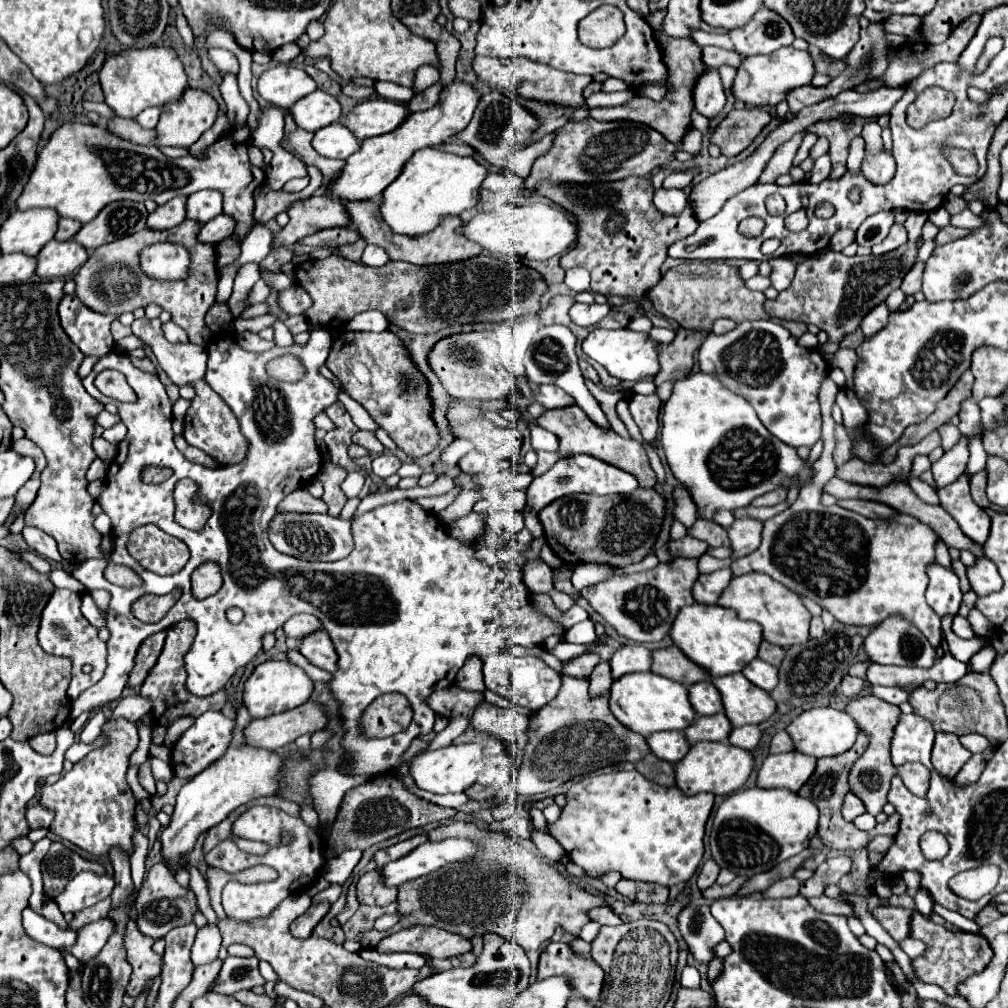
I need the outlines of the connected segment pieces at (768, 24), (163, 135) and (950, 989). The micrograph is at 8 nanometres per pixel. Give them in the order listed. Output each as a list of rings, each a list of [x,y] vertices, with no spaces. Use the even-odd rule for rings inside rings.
[[[762,8],[752,18],[752,22],[734,28],[728,34],[696,30],[692,32],[692,38],[696,38],[701,47],[716,46],[734,50],[742,56],[754,56],[754,54],[772,54],[782,46],[790,46],[796,36],[790,24],[778,12],[770,8]]]
[[[188,88],[180,102],[162,108],[156,146],[192,146],[216,120],[218,102],[204,90]]]
[[[914,912],[912,916],[912,938],[920,938],[922,942],[928,942],[928,954],[912,960],[916,978],[920,982],[938,984],[950,996],[956,994],[958,982],[964,982],[968,974],[976,974],[978,970],[984,970],[984,966],[988,966],[994,954],[984,936],[968,934],[968,932],[950,932],[944,926],[938,926],[932,920],[924,918],[920,912]]]

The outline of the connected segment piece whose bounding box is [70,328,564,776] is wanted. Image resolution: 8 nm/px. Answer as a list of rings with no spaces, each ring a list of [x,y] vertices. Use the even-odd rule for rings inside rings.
[[[312,330],[312,338],[304,344],[304,346],[300,346],[300,344],[296,344],[296,346],[290,346],[290,348],[274,348],[274,350],[268,350],[268,352],[262,352],[262,354],[258,354],[258,352],[248,352],[248,350],[244,350],[244,348],[240,348],[238,346],[238,342],[236,342],[236,336],[234,334],[228,334],[228,332],[224,332],[224,334],[220,334],[220,336],[216,336],[216,338],[212,338],[212,342],[208,344],[208,348],[206,348],[206,352],[208,352],[208,372],[206,372],[206,380],[210,382],[210,386],[222,396],[222,400],[232,408],[232,412],[236,414],[236,418],[240,420],[240,426],[242,426],[242,432],[246,434],[246,438],[248,438],[248,442],[250,442],[250,450],[248,450],[248,456],[246,456],[246,460],[244,462],[240,462],[240,464],[236,464],[236,466],[222,466],[222,468],[204,468],[204,466],[200,466],[200,464],[194,464],[194,462],[190,462],[190,460],[186,460],[176,448],[174,448],[174,432],[172,430],[172,402],[170,398],[168,398],[168,394],[166,394],[166,388],[162,386],[162,382],[158,380],[158,376],[156,374],[148,374],[148,372],[142,372],[140,368],[136,368],[132,362],[130,362],[130,358],[126,356],[126,354],[120,354],[120,352],[110,352],[108,356],[102,356],[96,364],[94,364],[94,368],[92,368],[92,372],[88,374],[88,378],[84,378],[84,388],[88,390],[88,394],[92,394],[96,400],[100,400],[100,402],[114,402],[116,406],[118,406],[118,410],[120,410],[120,418],[122,418],[122,422],[124,422],[124,426],[128,428],[128,432],[126,432],[126,438],[118,444],[118,454],[116,454],[116,458],[112,460],[112,464],[108,466],[108,474],[106,474],[106,486],[104,486],[104,490],[102,490],[102,494],[96,498],[96,502],[100,504],[100,508],[102,508],[102,512],[104,514],[108,514],[110,516],[110,520],[112,520],[112,538],[114,538],[114,550],[112,550],[112,562],[114,564],[124,564],[124,566],[130,566],[130,568],[134,568],[140,576],[142,576],[142,580],[144,580],[144,584],[140,586],[140,588],[120,588],[120,586],[114,586],[114,584],[110,584],[106,578],[104,578],[104,568],[106,568],[106,560],[88,560],[88,562],[82,562],[80,566],[74,566],[74,570],[72,570],[72,576],[78,580],[78,582],[82,582],[84,584],[84,588],[104,588],[104,590],[108,590],[110,594],[112,594],[112,602],[110,602],[110,608],[106,610],[106,618],[108,618],[108,630],[110,630],[110,640],[108,640],[108,668],[106,668],[106,674],[104,674],[104,678],[96,684],[96,686],[92,686],[92,688],[88,688],[76,702],[72,702],[72,710],[70,710],[70,714],[72,714],[72,718],[78,718],[82,712],[86,712],[86,710],[92,710],[92,712],[96,712],[96,710],[100,710],[104,704],[108,704],[108,702],[112,702],[112,700],[116,700],[120,694],[122,694],[122,690],[124,690],[124,686],[128,684],[128,678],[130,678],[130,672],[132,672],[132,668],[134,668],[134,656],[136,656],[136,652],[138,652],[138,648],[140,648],[140,644],[148,638],[148,636],[152,636],[154,632],[160,632],[162,630],[167,629],[168,627],[177,624],[181,620],[194,620],[196,622],[196,626],[198,626],[198,634],[196,634],[196,640],[194,640],[194,644],[192,644],[192,648],[190,648],[190,652],[186,654],[186,672],[188,672],[188,680],[186,680],[186,686],[188,686],[188,690],[192,692],[192,694],[196,694],[196,696],[208,696],[208,694],[212,694],[212,692],[216,692],[216,690],[220,690],[220,688],[224,688],[226,686],[226,682],[234,676],[234,672],[236,670],[240,670],[240,668],[244,668],[260,650],[262,650],[262,636],[264,634],[268,634],[268,632],[276,632],[278,628],[280,628],[280,624],[286,620],[286,618],[290,618],[292,614],[298,614],[298,612],[310,612],[310,614],[314,614],[320,622],[322,622],[322,626],[324,626],[324,630],[330,634],[330,638],[332,638],[332,642],[334,642],[334,646],[336,646],[336,652],[338,652],[338,672],[332,676],[332,680],[330,680],[330,690],[332,690],[332,694],[338,698],[338,702],[342,704],[342,720],[344,720],[344,728],[346,728],[346,734],[344,734],[344,746],[348,748],[348,762],[342,766],[342,774],[348,774],[348,776],[354,776],[354,774],[376,774],[376,772],[386,772],[386,770],[390,770],[390,768],[394,768],[396,764],[400,764],[402,762],[402,752],[410,746],[410,742],[412,742],[412,738],[416,738],[416,736],[424,736],[424,734],[428,734],[433,731],[433,726],[435,723],[436,714],[432,711],[429,706],[426,706],[426,698],[432,694],[432,690],[434,690],[434,686],[438,684],[438,682],[442,682],[444,680],[444,684],[448,686],[448,684],[452,684],[454,682],[454,678],[456,678],[456,674],[458,674],[458,670],[464,666],[464,662],[468,660],[468,656],[478,656],[480,660],[482,660],[482,672],[484,672],[484,684],[486,684],[486,688],[488,690],[492,690],[492,692],[496,692],[496,694],[500,694],[500,696],[506,696],[506,698],[510,698],[516,706],[522,706],[522,708],[528,708],[528,710],[540,710],[542,706],[546,706],[552,698],[556,698],[556,694],[558,694],[558,690],[560,690],[560,676],[552,670],[552,668],[548,668],[542,660],[534,660],[534,664],[530,666],[530,664],[526,664],[526,670],[528,671],[516,671],[515,673],[510,674],[510,670],[516,666],[516,658],[514,656],[508,656],[506,654],[506,648],[511,647],[513,645],[524,646],[524,648],[532,648],[532,646],[538,646],[538,644],[542,644],[544,642],[544,638],[548,638],[548,636],[552,636],[552,634],[556,634],[556,636],[564,636],[564,628],[556,622],[556,620],[552,620],[550,616],[546,616],[544,612],[540,612],[536,606],[534,606],[534,602],[532,602],[532,598],[530,598],[530,588],[524,584],[524,566],[528,564],[528,560],[540,560],[540,550],[542,550],[542,546],[546,544],[546,540],[544,538],[534,538],[530,544],[528,544],[528,548],[526,548],[526,552],[520,552],[520,550],[514,550],[514,548],[508,548],[508,546],[502,546],[502,548],[490,548],[490,546],[480,546],[478,544],[478,540],[474,542],[474,544],[462,544],[458,538],[454,538],[454,536],[450,536],[448,532],[446,532],[446,528],[444,528],[444,524],[432,514],[432,512],[428,512],[428,510],[424,510],[416,500],[400,500],[400,502],[394,502],[394,504],[386,504],[386,506],[380,506],[380,508],[374,508],[374,510],[370,510],[370,512],[366,512],[366,514],[360,514],[360,516],[356,516],[354,520],[352,520],[352,536],[354,536],[354,550],[344,558],[344,560],[338,560],[338,562],[308,562],[308,560],[298,560],[298,558],[292,558],[292,556],[286,556],[286,554],[282,554],[282,552],[278,552],[272,544],[270,544],[270,540],[268,540],[268,534],[266,534],[266,528],[268,528],[268,522],[272,520],[272,516],[276,514],[276,506],[280,504],[280,498],[284,498],[284,494],[290,494],[292,490],[296,490],[296,488],[300,488],[300,486],[306,486],[314,476],[316,476],[316,472],[320,470],[320,462],[322,462],[322,456],[320,456],[320,450],[314,446],[314,432],[316,432],[316,426],[314,426],[314,416],[318,414],[318,412],[322,412],[322,408],[326,408],[326,406],[332,406],[334,402],[336,402],[336,394],[338,394],[338,388],[330,382],[330,380],[326,380],[324,376],[320,376],[320,372],[318,372],[318,368],[326,362],[326,358],[328,358],[328,350],[332,348],[332,334],[330,334],[330,330]],[[284,354],[292,354],[292,356],[296,356],[302,364],[304,364],[304,368],[306,368],[306,374],[304,374],[304,378],[302,380],[298,380],[298,382],[284,382],[284,380],[276,380],[276,378],[272,378],[272,376],[268,376],[268,372],[266,372],[266,364],[270,362],[270,360],[274,360],[274,358],[278,358],[278,356],[284,356]],[[104,368],[110,368],[110,370],[118,370],[118,372],[122,372],[126,378],[128,378],[128,384],[134,388],[134,392],[138,394],[138,400],[134,402],[134,404],[126,404],[126,402],[118,402],[118,400],[112,400],[112,398],[108,398],[108,396],[104,396],[96,386],[94,386],[94,378],[96,378],[96,374],[98,372],[102,372]],[[144,466],[168,466],[168,468],[172,468],[174,472],[172,472],[172,476],[164,482],[164,484],[158,484],[158,486],[154,486],[154,484],[144,484],[142,480],[140,480],[140,472],[142,472],[142,468]],[[180,478],[192,478],[192,480],[196,480],[198,482],[198,486],[200,486],[200,494],[208,500],[208,504],[210,504],[210,508],[212,508],[212,516],[210,516],[210,520],[208,520],[208,524],[206,524],[206,528],[204,530],[200,530],[200,532],[194,532],[194,530],[188,530],[188,528],[182,528],[180,524],[176,524],[174,522],[174,502],[172,502],[172,488],[174,488],[174,484],[180,480]],[[144,524],[156,524],[156,526],[160,526],[164,532],[168,532],[168,534],[174,534],[176,538],[180,538],[182,542],[186,542],[188,544],[188,548],[192,550],[192,558],[188,560],[188,566],[180,572],[180,574],[172,574],[172,576],[158,576],[158,574],[154,574],[154,572],[148,572],[146,568],[142,568],[136,560],[130,560],[130,554],[126,552],[126,542],[128,542],[128,534],[134,530],[134,528],[138,528],[138,526],[144,526]],[[204,562],[216,562],[218,566],[220,566],[220,570],[222,570],[222,578],[224,578],[224,584],[222,584],[222,588],[214,594],[214,596],[208,596],[208,598],[204,598],[204,600],[196,600],[192,594],[190,594],[190,576],[192,576],[192,572],[200,566],[200,564],[204,564]],[[174,588],[180,588],[182,590],[182,596],[180,596],[180,600],[170,608],[170,612],[162,618],[162,620],[158,620],[158,622],[154,622],[154,624],[146,624],[146,622],[140,622],[134,614],[132,614],[132,604],[140,598],[140,596],[144,596],[144,594],[148,594],[148,592],[170,592],[170,590],[174,590]],[[232,606],[238,606],[238,608],[242,608],[244,612],[246,612],[246,616],[244,616],[244,620],[240,622],[240,624],[230,624],[228,620],[226,620],[226,610],[228,608],[232,608]],[[392,692],[396,692],[396,694],[404,694],[406,698],[408,698],[408,702],[410,702],[410,706],[412,706],[412,712],[414,712],[414,716],[412,716],[411,723],[408,728],[402,732],[399,732],[397,736],[390,738],[366,738],[364,736],[364,732],[362,732],[362,724],[360,724],[360,718],[362,718],[362,714],[364,714],[364,710],[380,696],[380,694],[392,694]]]

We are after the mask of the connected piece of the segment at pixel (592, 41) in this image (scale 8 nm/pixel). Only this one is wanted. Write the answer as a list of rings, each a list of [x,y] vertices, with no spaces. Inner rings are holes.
[[[600,6],[586,18],[582,18],[582,44],[592,46],[592,48],[604,48],[612,46],[616,38],[624,34],[624,20],[622,12],[614,6]]]

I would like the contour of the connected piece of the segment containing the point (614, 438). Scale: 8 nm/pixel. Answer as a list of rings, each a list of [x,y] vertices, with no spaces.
[[[566,406],[566,408],[556,408],[556,410],[548,410],[542,418],[538,418],[538,424],[550,432],[554,432],[558,438],[560,438],[560,454],[562,456],[572,456],[572,454],[592,454],[624,472],[630,472],[638,478],[644,480],[648,474],[654,478],[654,484],[656,484],[656,474],[648,462],[648,456],[644,452],[644,448],[636,442],[636,440],[624,440],[622,436],[614,434],[614,432],[606,432],[606,430],[600,430],[596,424],[592,424],[588,420],[588,416],[584,414],[584,410],[580,406]]]

